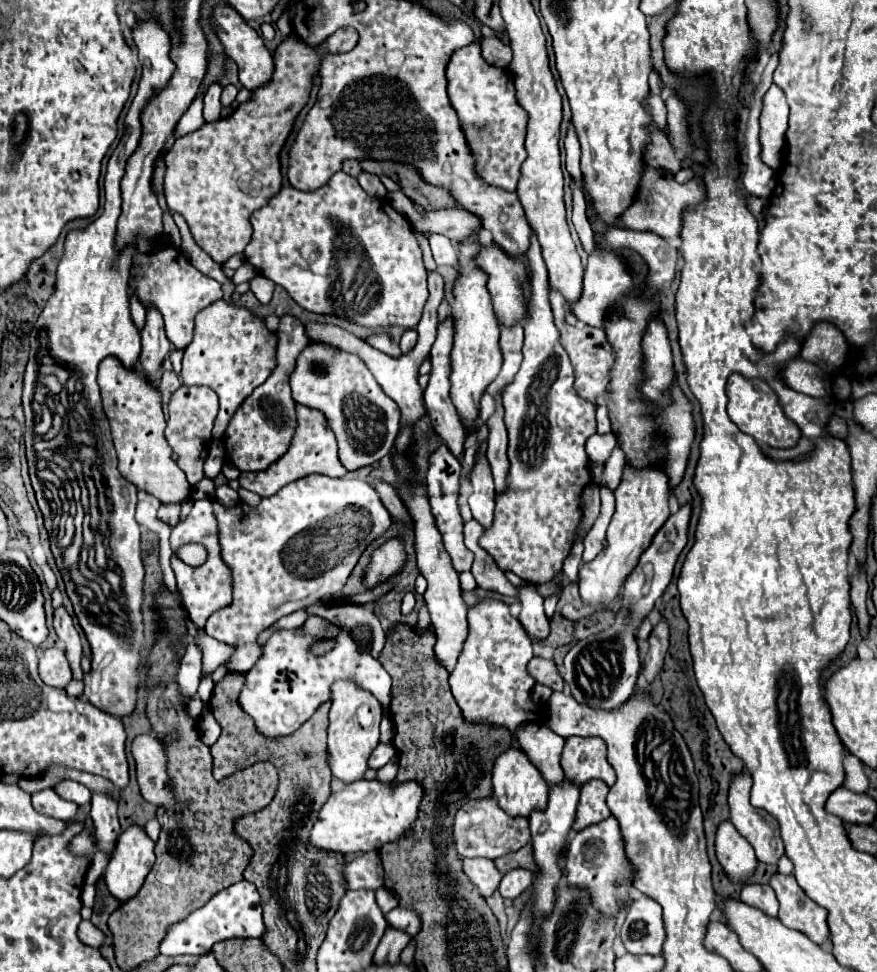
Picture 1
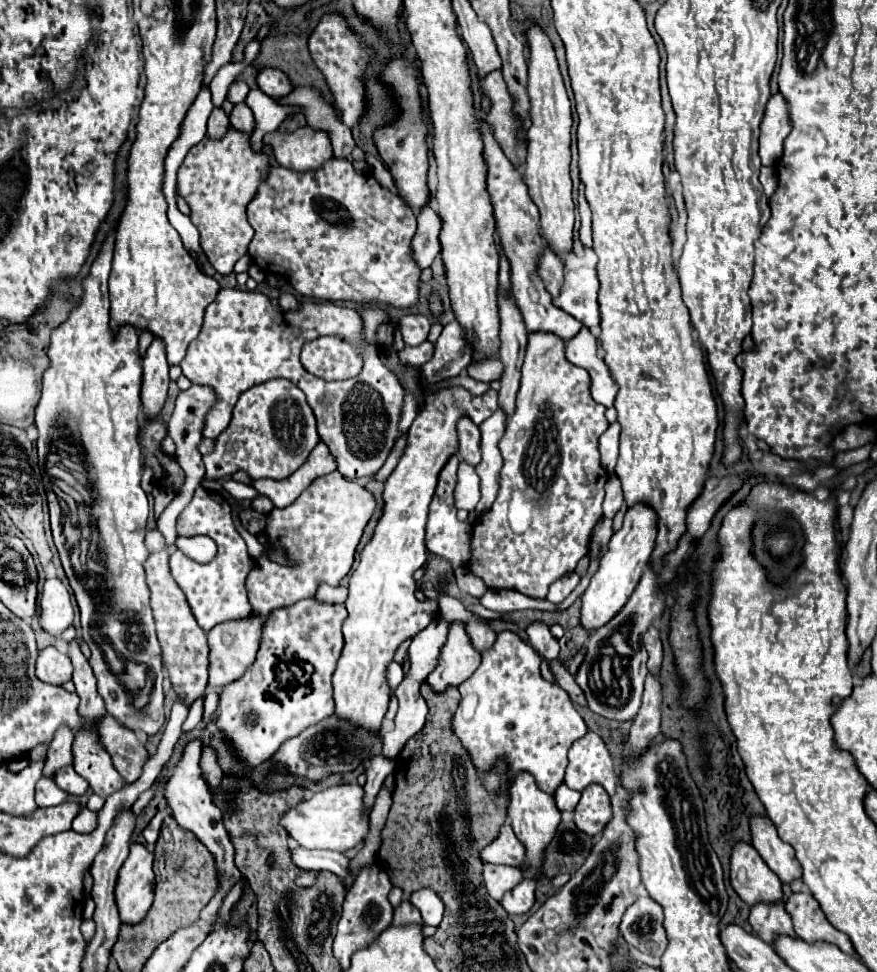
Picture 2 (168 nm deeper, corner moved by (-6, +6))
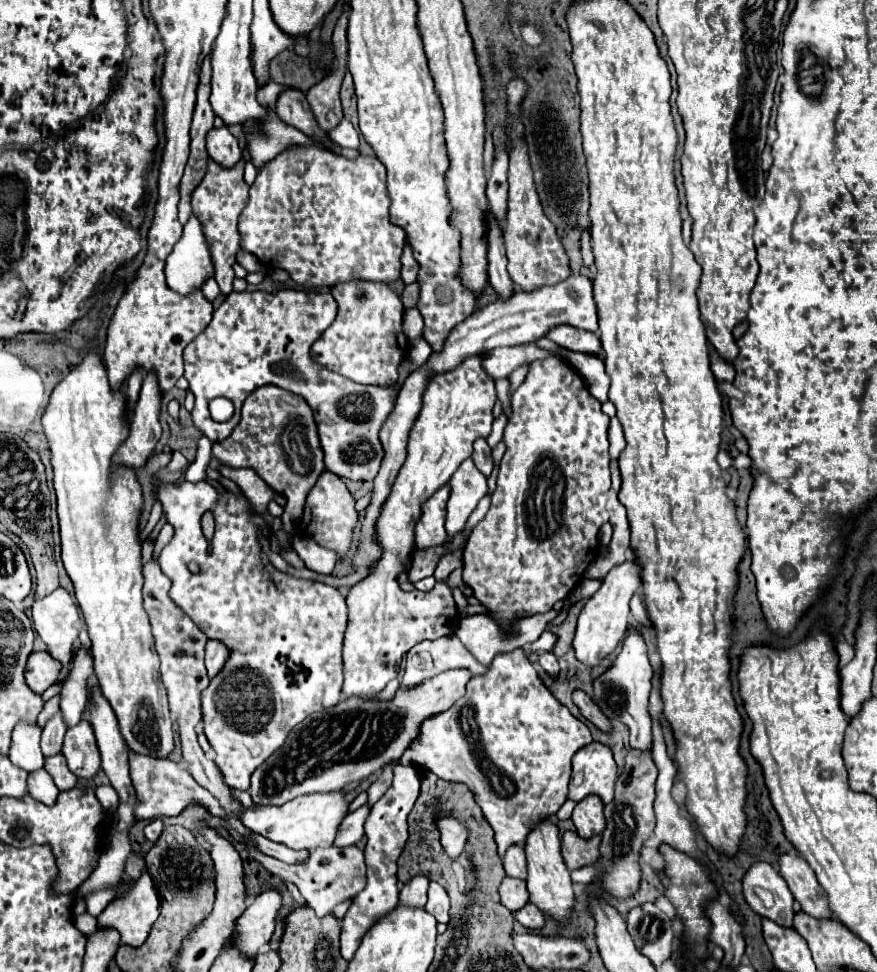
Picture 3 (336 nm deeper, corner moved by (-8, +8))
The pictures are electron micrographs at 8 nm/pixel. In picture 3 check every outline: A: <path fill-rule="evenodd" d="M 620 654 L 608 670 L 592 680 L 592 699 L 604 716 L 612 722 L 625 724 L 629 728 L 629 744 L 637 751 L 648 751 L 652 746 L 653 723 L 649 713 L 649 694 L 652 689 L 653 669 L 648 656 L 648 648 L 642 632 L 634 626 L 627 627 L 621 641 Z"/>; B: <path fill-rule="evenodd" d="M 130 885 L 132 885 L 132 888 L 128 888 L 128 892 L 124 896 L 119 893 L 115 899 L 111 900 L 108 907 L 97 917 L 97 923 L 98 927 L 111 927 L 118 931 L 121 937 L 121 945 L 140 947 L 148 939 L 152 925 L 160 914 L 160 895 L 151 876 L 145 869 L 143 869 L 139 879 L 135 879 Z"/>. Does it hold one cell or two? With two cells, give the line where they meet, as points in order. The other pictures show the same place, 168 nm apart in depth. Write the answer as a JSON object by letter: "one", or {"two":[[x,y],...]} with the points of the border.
{"A":"one","B":"one"}

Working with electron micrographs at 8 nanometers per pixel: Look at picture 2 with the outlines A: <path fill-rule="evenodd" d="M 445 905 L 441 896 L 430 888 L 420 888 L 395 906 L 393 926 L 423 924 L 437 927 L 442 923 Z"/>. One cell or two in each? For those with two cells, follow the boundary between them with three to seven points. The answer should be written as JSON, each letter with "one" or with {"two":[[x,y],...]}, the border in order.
{"A":{"two":[[409,897],[419,912],[423,923]]}}

